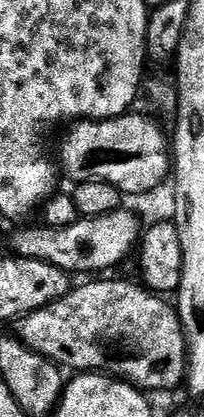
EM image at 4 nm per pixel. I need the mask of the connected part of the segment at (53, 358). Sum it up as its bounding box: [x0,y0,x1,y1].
[17,278,188,392]

